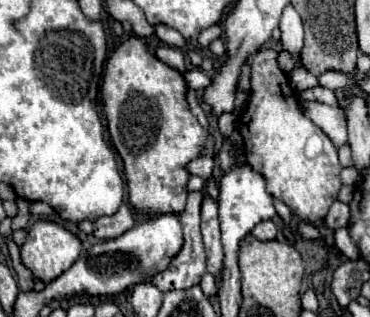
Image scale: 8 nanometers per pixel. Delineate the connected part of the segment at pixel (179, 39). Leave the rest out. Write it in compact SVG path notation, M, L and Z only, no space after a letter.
M156 25L156 37L158 37L162 43L170 45L170 47L180 47L180 49L186 47L186 39L184 39L176 29L172 29L172 27L168 27L168 25Z

